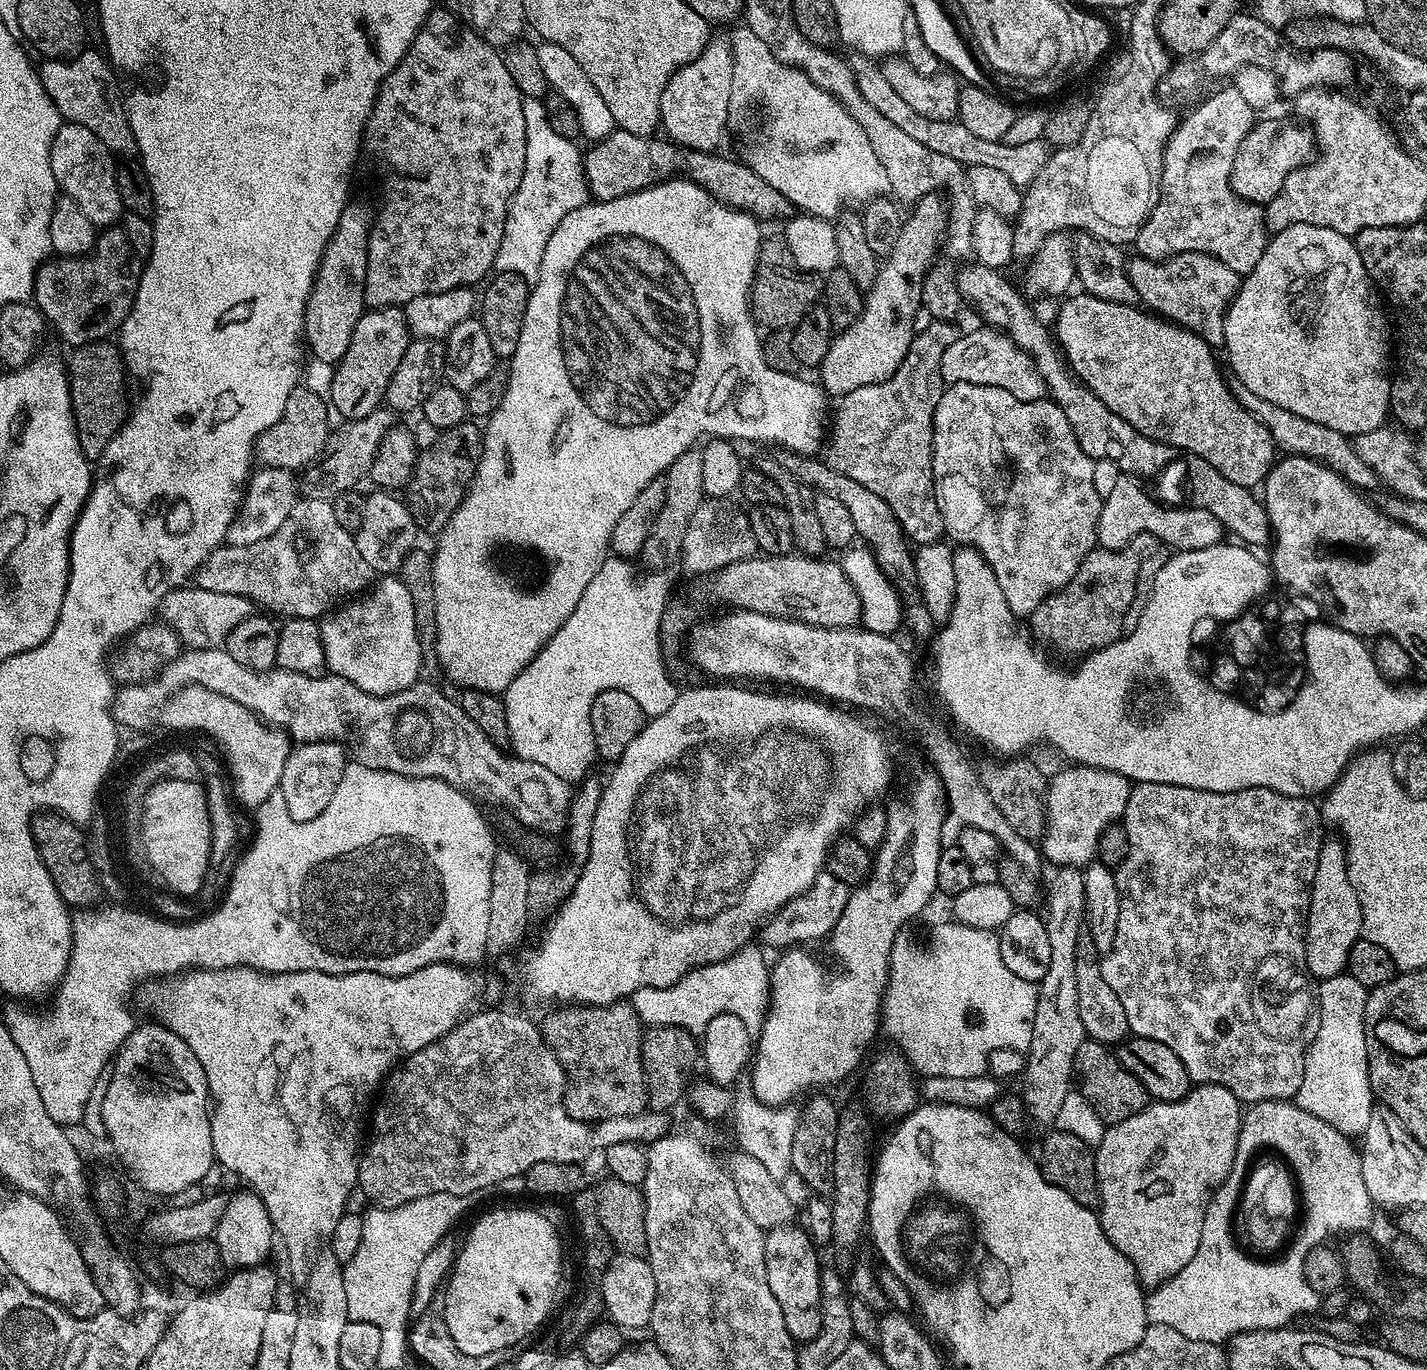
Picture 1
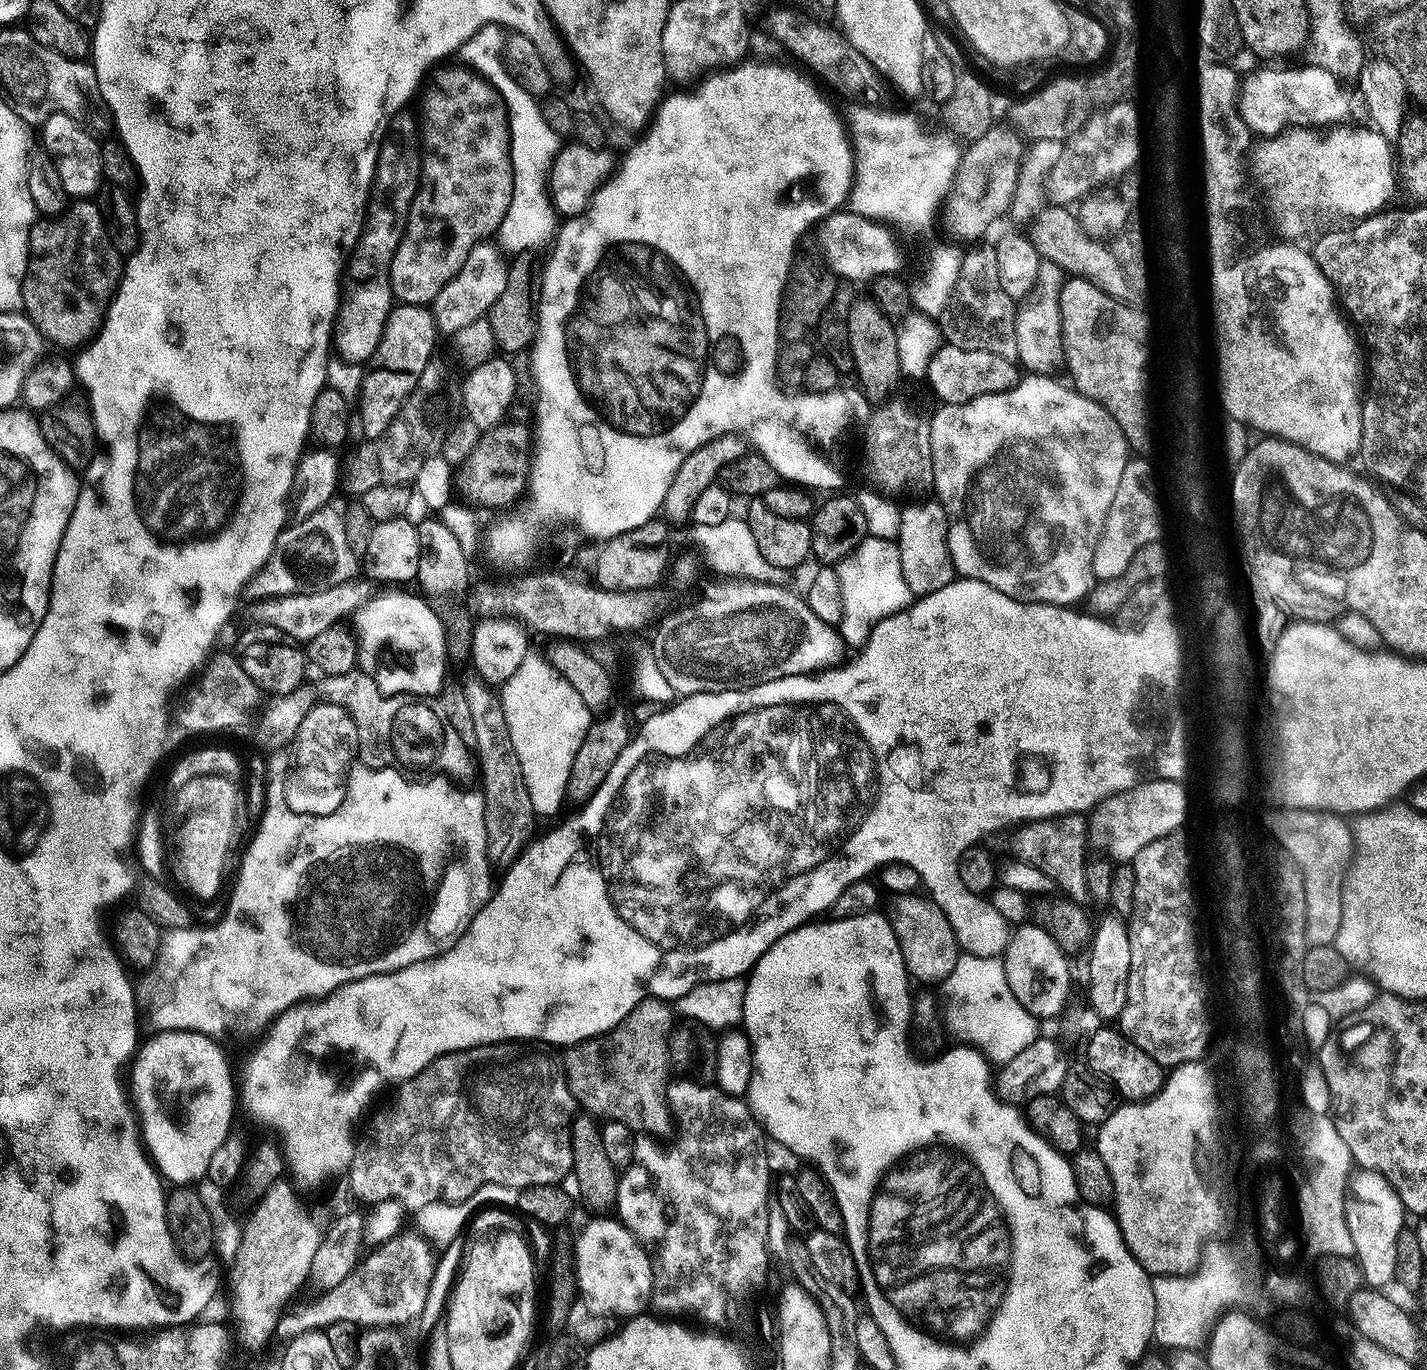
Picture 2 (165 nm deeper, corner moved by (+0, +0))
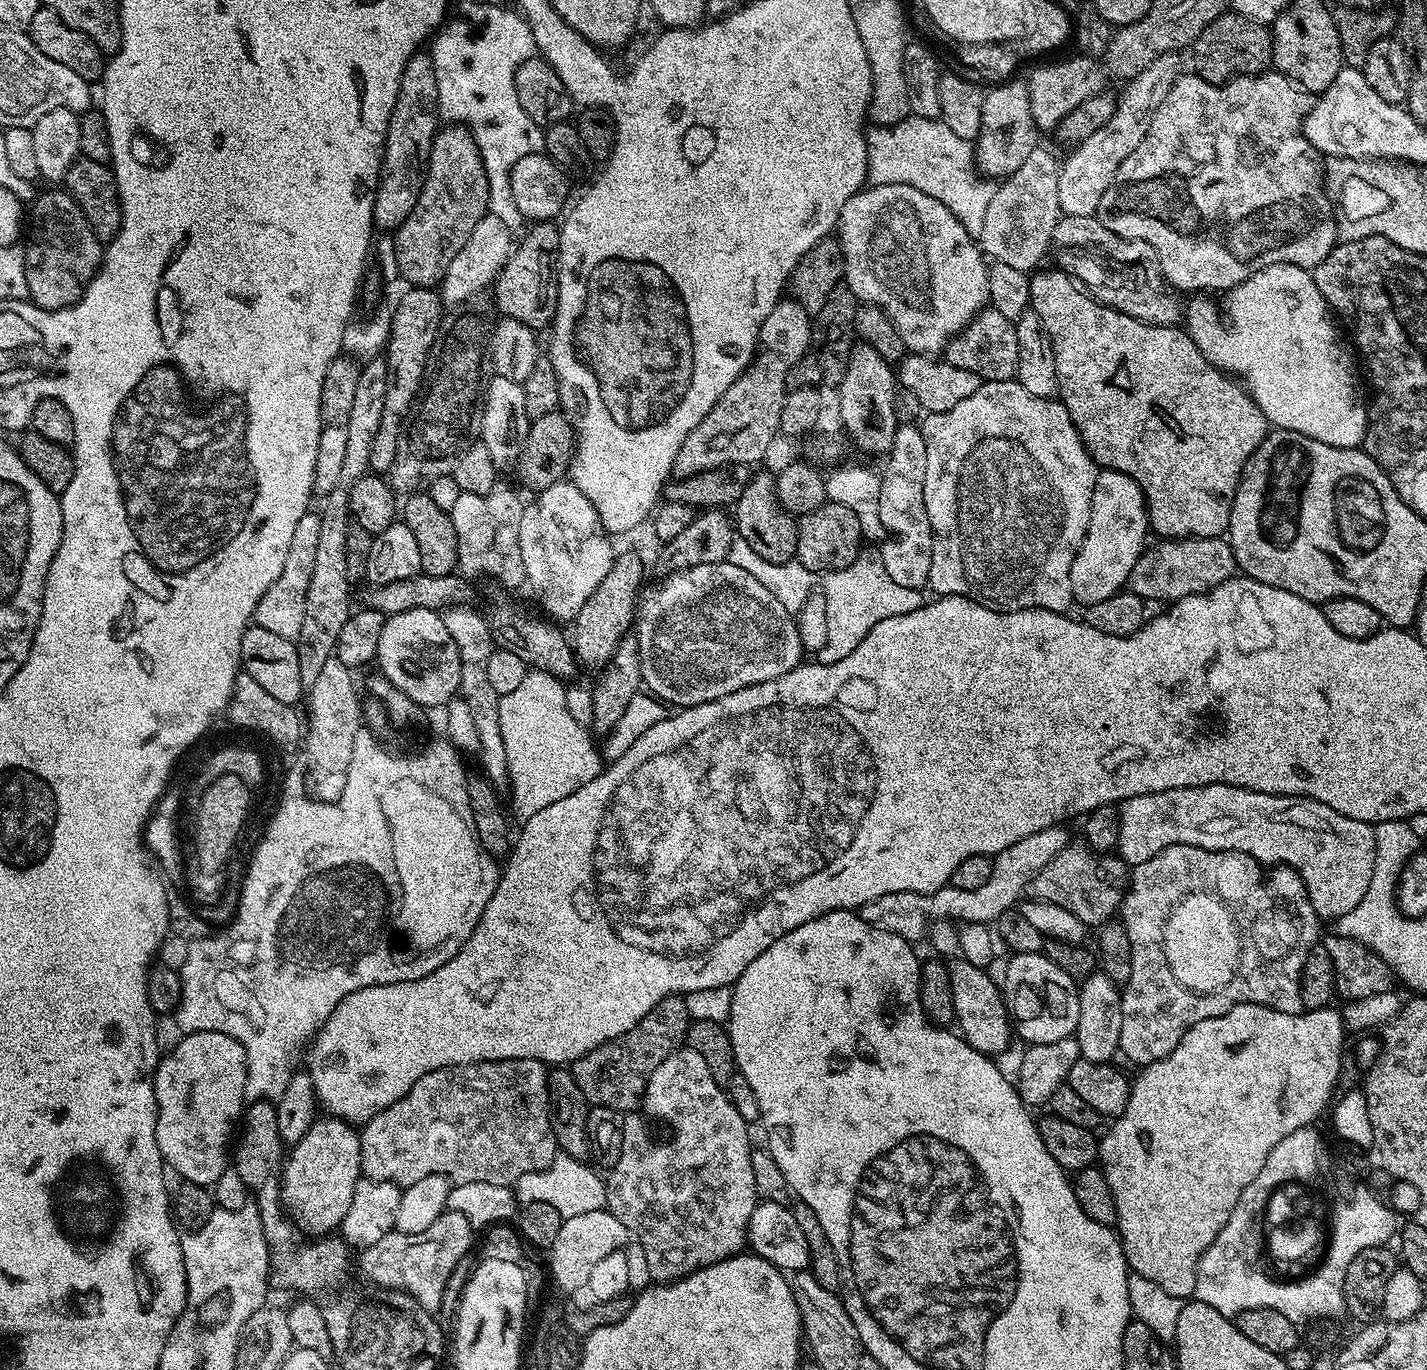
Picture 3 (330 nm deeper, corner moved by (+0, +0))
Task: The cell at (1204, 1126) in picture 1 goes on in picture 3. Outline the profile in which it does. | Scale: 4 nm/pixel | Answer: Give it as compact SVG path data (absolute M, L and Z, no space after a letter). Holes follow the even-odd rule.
M1236 1005L1228 1014L1206 1018L1205 1021L1191 1026L1178 1042L1178 1046L1174 1046L1174 1050L1169 1056L1147 1065L1141 1071L1144 1073L1137 1080L1131 1081L1132 1093L1128 1099L1126 1110L1111 1121L1112 1129L1104 1137L1102 1135L1099 1137L1098 1164L1112 1191L1116 1207L1115 1227L1118 1229L1120 1245L1124 1248L1124 1256L1128 1259L1129 1269L1135 1275L1152 1280L1166 1294L1183 1297L1189 1291L1188 1279L1192 1275L1194 1258L1197 1254L1203 1256L1204 1251L1218 1238L1222 1226L1226 1226L1226 1222L1233 1220L1234 1213L1237 1211L1238 1198L1242 1198L1242 1190L1246 1190L1246 1186L1250 1186L1250 1182L1254 1182L1258 1170L1262 1170L1268 1148L1272 1148L1272 1144L1276 1144L1276 1140L1280 1140L1280 1136L1284 1136L1284 1132L1294 1134L1294 1130L1304 1128L1307 1123L1316 1124L1319 1116L1326 1112L1341 1083L1340 1063L1344 1060L1344 1024L1346 1025L1346 1020L1343 1015L1340 1017L1334 1009L1335 1007L1329 1006L1303 1010L1294 1014L1280 1013L1276 1009L1267 1008L1266 1005Z

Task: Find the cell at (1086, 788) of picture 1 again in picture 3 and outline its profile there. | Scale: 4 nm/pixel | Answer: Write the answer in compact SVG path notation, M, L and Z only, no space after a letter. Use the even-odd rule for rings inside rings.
M1229 784L1160 790L1119 801L1116 830L1119 859L1132 866L1154 858L1164 848L1185 844L1212 851L1238 851L1252 855L1265 866L1288 865L1295 868L1308 891L1308 901L1324 922L1335 922L1340 916L1350 913L1366 894L1374 874L1375 827L1308 796L1279 796Z

